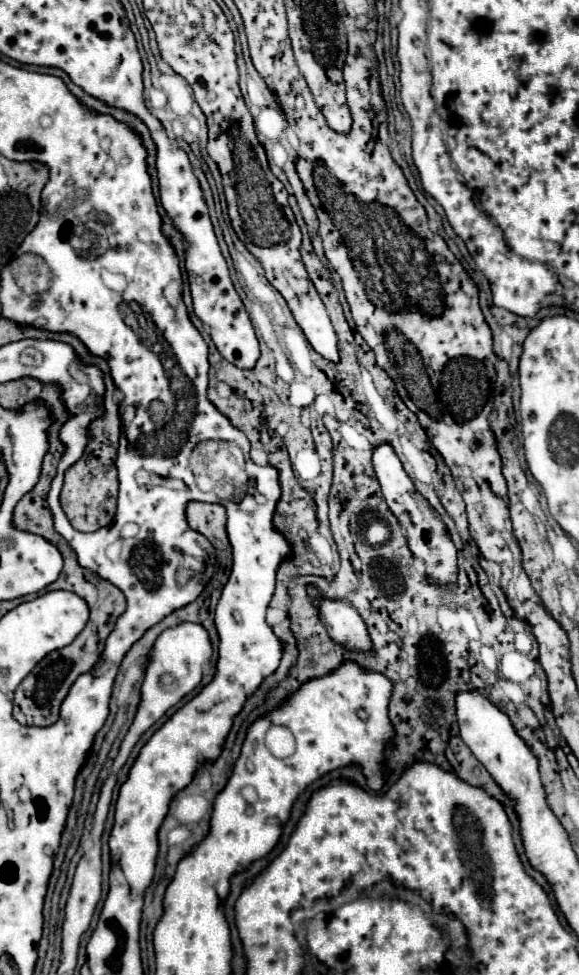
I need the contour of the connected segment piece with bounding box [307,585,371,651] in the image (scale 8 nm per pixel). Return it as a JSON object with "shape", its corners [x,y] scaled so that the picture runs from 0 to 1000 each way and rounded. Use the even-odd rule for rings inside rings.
{"shape":[[[530,600],[530,610],[547,621],[551,635],[575,657],[589,662],[603,662],[613,668],[637,666],[641,655],[634,651],[634,643],[623,631],[617,629],[617,625],[603,616],[568,614],[544,600]]]}

